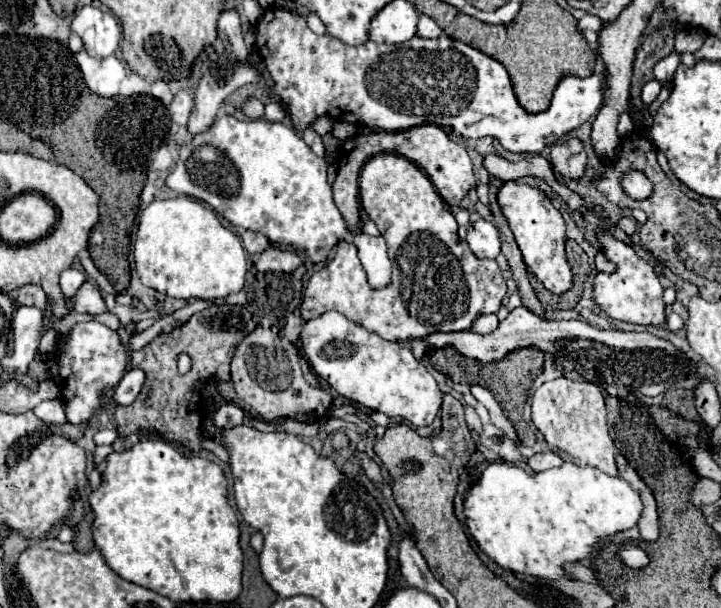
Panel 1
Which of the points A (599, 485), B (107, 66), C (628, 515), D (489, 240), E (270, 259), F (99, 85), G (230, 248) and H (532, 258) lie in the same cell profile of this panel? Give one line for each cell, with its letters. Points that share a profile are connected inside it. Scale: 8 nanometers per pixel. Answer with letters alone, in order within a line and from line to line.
A C
B F
D
E
G
H

